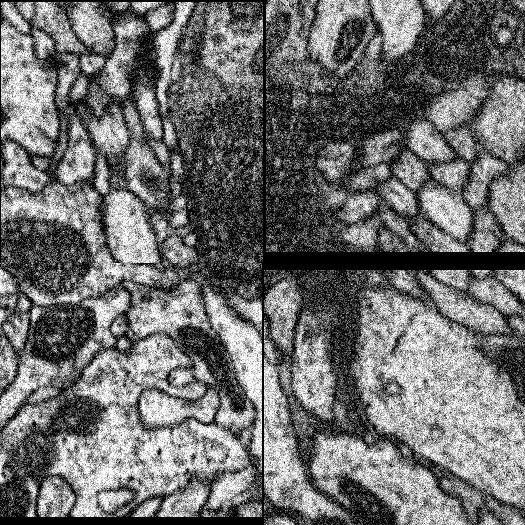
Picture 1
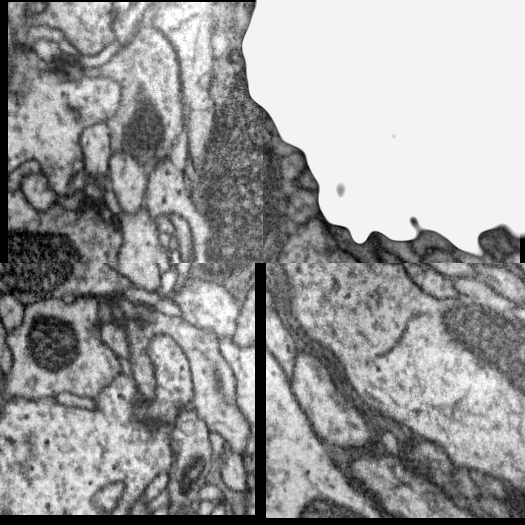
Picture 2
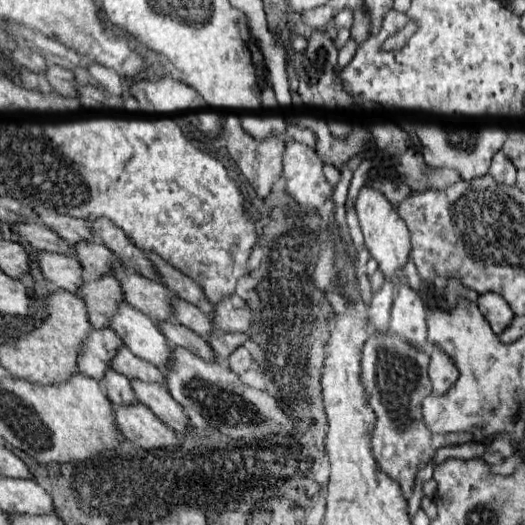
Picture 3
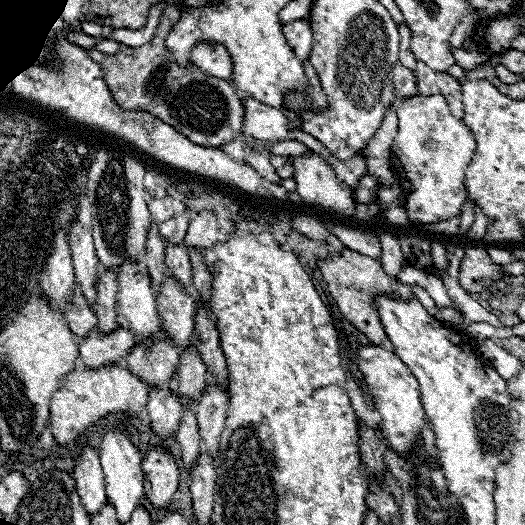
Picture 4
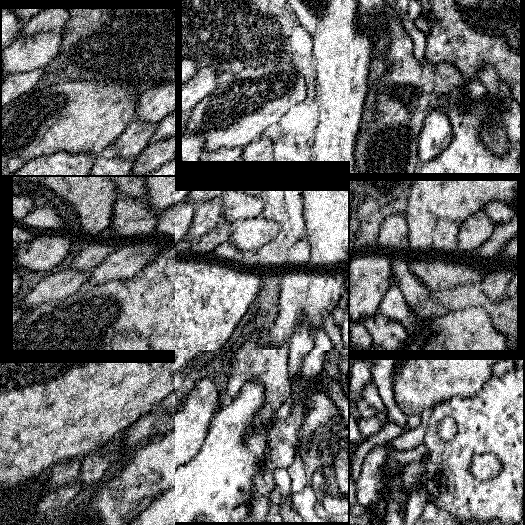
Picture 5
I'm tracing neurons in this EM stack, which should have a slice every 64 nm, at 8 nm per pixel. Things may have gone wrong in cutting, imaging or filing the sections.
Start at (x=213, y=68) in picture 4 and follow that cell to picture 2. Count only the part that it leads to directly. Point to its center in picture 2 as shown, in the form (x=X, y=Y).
(x=95, y=141)

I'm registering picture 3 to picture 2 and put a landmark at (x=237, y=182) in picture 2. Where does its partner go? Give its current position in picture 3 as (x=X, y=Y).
(x=299, y=330)

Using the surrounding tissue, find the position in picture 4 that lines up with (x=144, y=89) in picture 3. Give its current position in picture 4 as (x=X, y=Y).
(x=397, y=430)

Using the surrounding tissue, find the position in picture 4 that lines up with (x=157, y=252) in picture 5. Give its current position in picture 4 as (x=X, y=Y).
(x=221, y=350)

